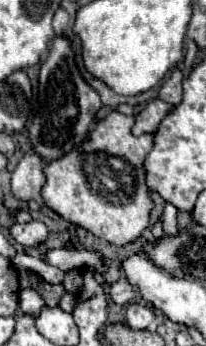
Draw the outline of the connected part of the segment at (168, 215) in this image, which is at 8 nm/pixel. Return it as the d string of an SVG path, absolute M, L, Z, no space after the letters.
M173 203L165 205L165 211L163 211L163 231L167 235L175 235L175 231L177 231L177 207Z

